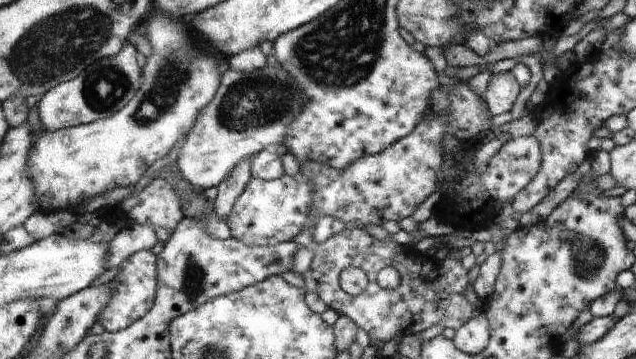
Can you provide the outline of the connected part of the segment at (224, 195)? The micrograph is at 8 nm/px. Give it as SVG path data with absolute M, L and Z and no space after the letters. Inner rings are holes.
M246 158L233 167L229 177L217 186L218 194L213 201L214 209L224 218L228 217L236 198L245 190L248 180L252 177L251 160Z

